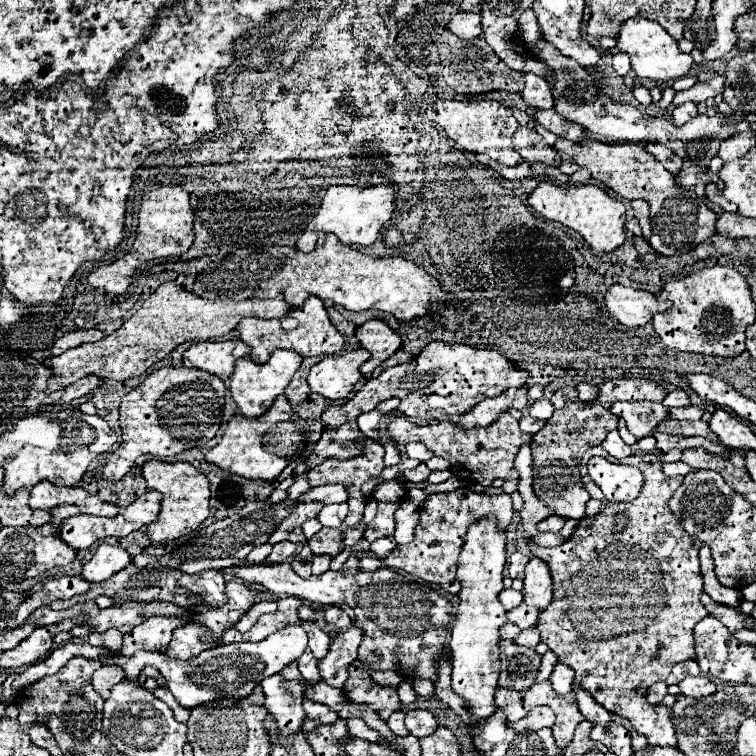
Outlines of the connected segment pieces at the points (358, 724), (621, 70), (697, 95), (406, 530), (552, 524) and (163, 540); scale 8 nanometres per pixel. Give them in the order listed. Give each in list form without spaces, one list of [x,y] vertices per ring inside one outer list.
[[[350,718],[350,720],[348,720],[348,732],[350,732],[350,736],[364,738],[364,740],[368,740],[368,742],[380,742],[378,732],[374,732],[372,728],[368,728],[368,726],[364,724],[364,720],[360,720],[360,718]]]
[[[616,52],[614,54],[614,70],[620,76],[626,76],[630,72],[630,56],[626,52]]]
[[[716,76],[716,78],[708,80],[708,82],[696,82],[692,88],[676,92],[672,104],[680,106],[684,102],[696,102],[696,104],[706,102],[708,98],[718,96],[722,90],[724,90],[724,76]]]
[[[402,500],[400,508],[396,510],[396,532],[394,532],[396,542],[406,544],[414,536],[416,524],[418,524],[418,508],[412,502]]]
[[[552,514],[552,516],[544,518],[542,522],[538,522],[537,528],[540,532],[558,533],[562,529],[562,526],[564,526],[564,522],[566,522],[566,518]]]
[[[148,460],[142,466],[142,476],[146,484],[162,494],[160,514],[158,520],[146,526],[146,534],[156,544],[168,544],[172,540],[178,540],[180,536],[192,534],[206,518],[208,518],[208,500],[210,500],[210,488],[208,478],[198,472],[188,462],[162,462],[162,460]]]

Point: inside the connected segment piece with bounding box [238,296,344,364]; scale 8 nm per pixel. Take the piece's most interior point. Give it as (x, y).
(307, 330)

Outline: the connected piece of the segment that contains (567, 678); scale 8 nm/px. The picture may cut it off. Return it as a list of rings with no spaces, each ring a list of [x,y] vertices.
[[[556,664],[554,670],[552,670],[552,676],[550,676],[550,684],[552,684],[552,690],[558,694],[558,696],[566,696],[570,690],[572,690],[572,680],[574,680],[574,670],[568,668],[566,664]]]

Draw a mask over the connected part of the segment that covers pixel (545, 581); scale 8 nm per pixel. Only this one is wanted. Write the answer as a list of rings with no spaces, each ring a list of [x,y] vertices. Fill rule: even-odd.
[[[530,558],[524,578],[524,604],[544,610],[552,600],[552,578],[548,566],[540,558]]]

